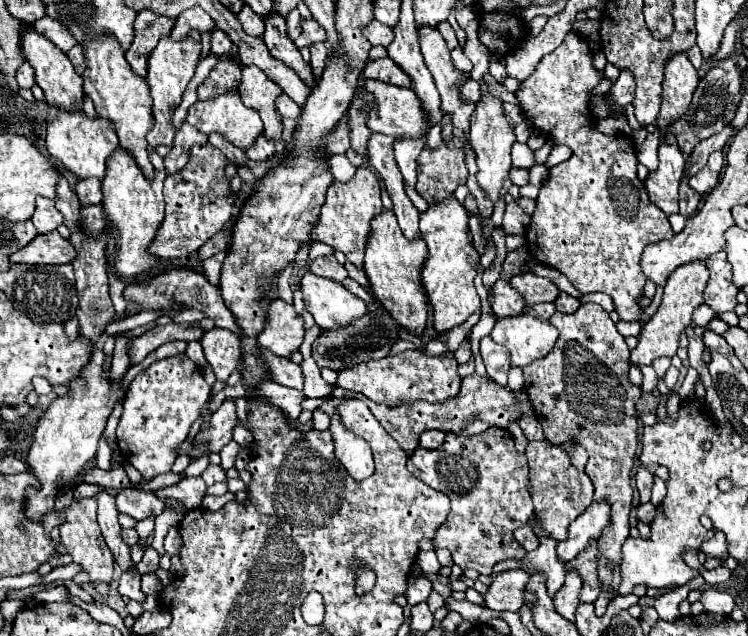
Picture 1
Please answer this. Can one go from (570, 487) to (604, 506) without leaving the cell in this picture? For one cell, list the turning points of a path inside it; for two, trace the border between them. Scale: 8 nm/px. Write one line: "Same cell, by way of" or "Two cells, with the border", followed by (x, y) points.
Two cells, with the border (558, 542), (567, 539), (569, 526), (578, 515), (581, 515), (586, 510), (587, 506), (591, 505), (591, 500), (593, 500)

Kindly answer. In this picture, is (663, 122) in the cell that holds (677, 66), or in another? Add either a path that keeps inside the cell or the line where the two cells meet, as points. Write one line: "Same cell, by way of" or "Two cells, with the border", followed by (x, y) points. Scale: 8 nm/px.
Same cell, by way of (665, 111)

